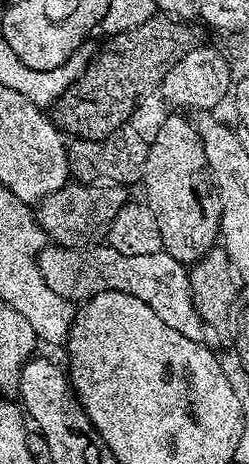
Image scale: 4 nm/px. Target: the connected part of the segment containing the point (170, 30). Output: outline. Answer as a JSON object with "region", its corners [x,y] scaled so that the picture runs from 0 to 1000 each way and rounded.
{"region":[[[614,34],[534,65],[486,73],[454,73],[430,84],[406,108],[382,110],[378,123],[341,153],[313,164],[305,177],[281,181],[237,213],[201,231],[201,252],[261,291],[345,302],[410,302],[442,293],[518,261],[526,246],[566,218],[606,213],[639,196],[643,175],[763,112],[795,91],[779,67],[735,45],[687,34]]]}

